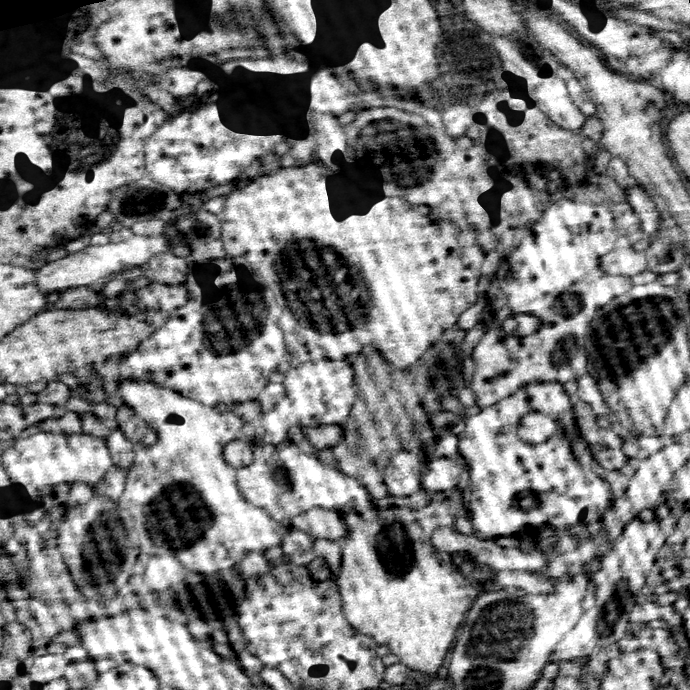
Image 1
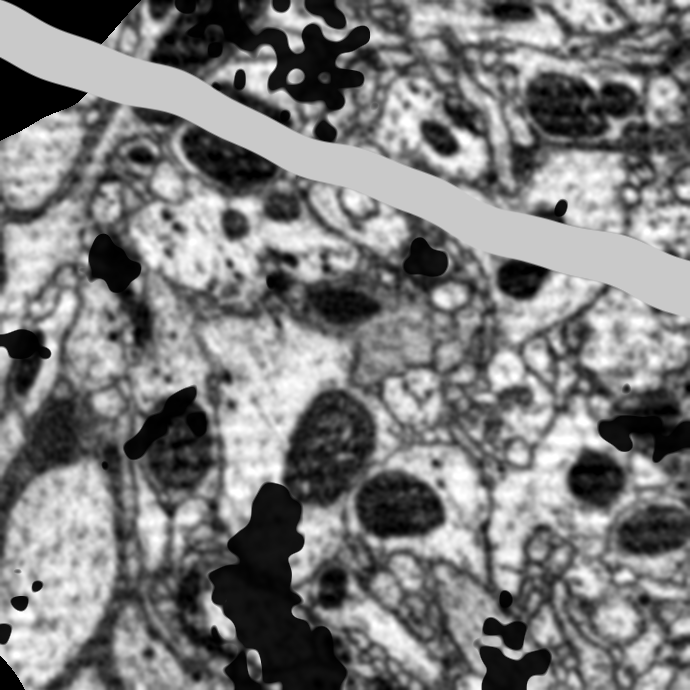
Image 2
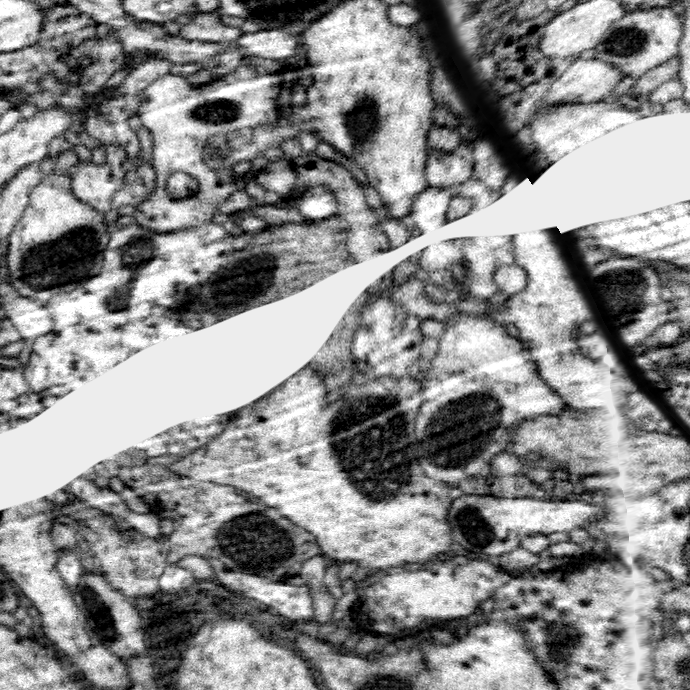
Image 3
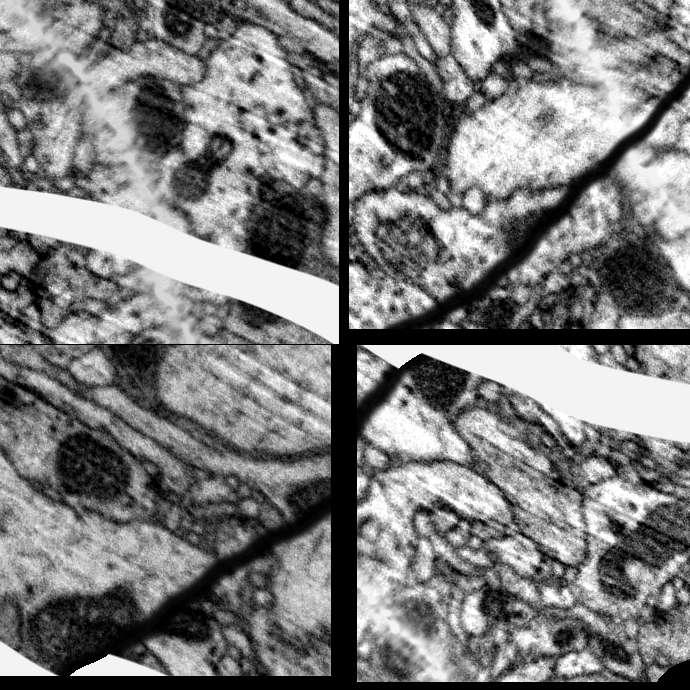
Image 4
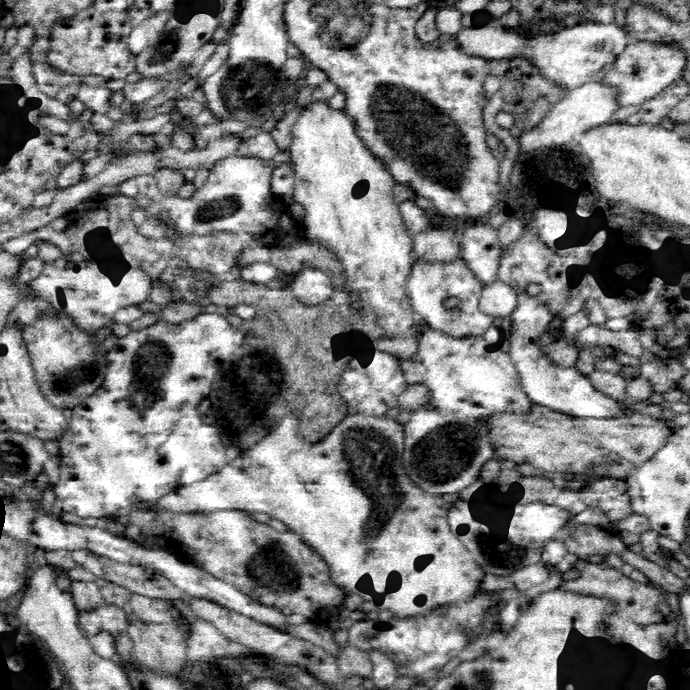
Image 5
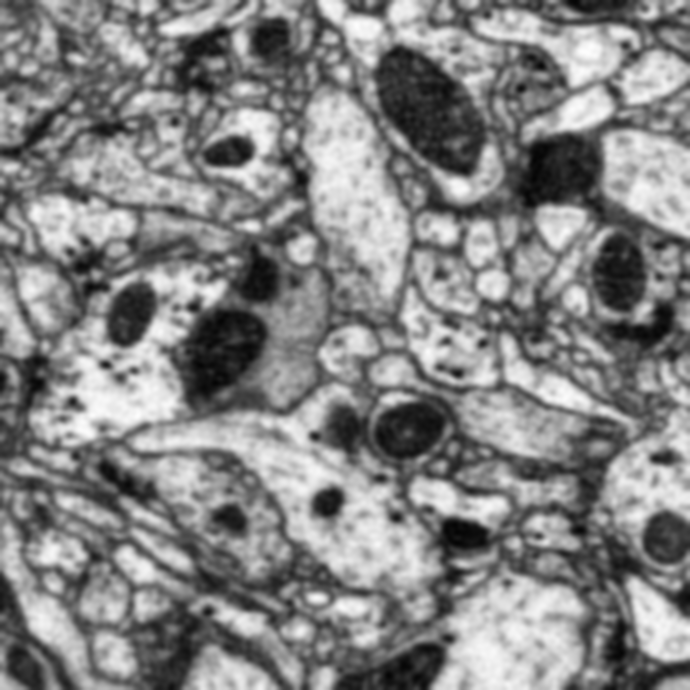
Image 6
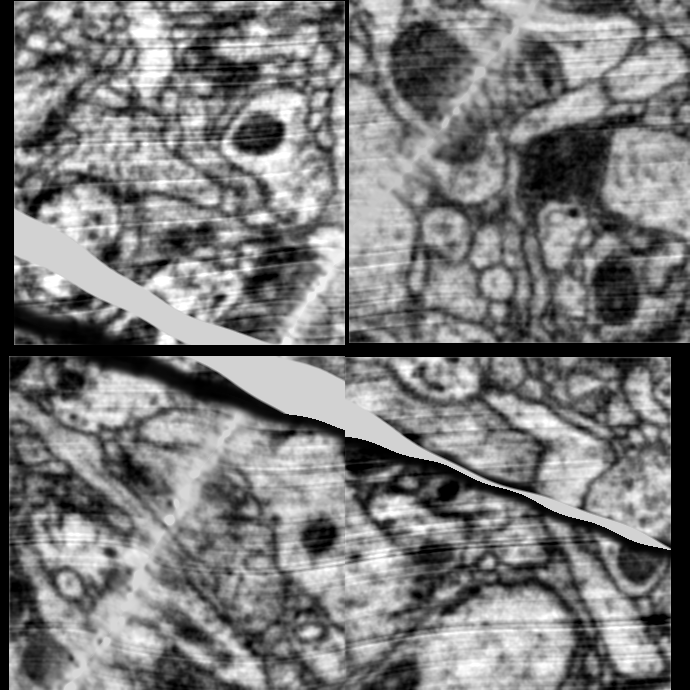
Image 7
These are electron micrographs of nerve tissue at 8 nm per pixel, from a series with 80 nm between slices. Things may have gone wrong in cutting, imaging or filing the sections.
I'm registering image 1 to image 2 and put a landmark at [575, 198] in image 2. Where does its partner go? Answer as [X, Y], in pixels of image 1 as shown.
[409, 595]

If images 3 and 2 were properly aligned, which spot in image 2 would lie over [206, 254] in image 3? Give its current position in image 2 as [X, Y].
[330, 259]

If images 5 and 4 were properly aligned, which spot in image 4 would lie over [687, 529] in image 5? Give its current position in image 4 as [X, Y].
[659, 505]

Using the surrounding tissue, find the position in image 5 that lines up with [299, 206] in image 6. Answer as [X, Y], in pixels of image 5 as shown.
[300, 248]

